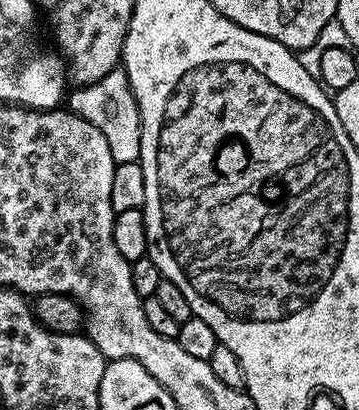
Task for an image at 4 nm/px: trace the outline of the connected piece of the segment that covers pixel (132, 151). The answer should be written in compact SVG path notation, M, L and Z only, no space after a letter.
M114 69L94 84L75 88L69 94L68 107L71 112L88 119L104 135L115 164L138 161L142 124L139 119L139 107L131 93L130 84L127 83L125 70Z

